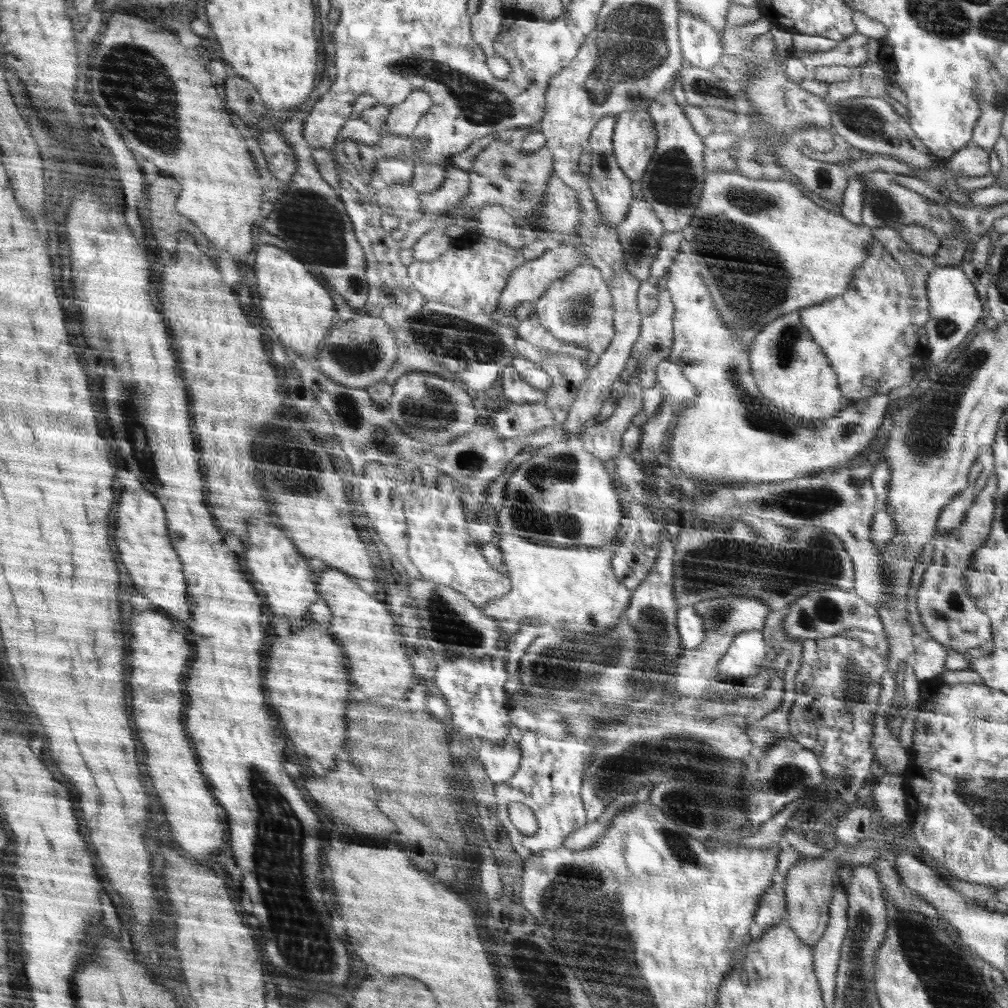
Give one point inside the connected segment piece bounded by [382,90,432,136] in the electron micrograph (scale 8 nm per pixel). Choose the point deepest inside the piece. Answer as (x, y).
(403, 118)

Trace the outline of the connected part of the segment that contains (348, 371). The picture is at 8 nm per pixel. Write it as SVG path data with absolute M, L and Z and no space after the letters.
M361 313L355 319L335 325L316 356L318 370L326 373L332 381L350 388L366 389L366 386L376 384L386 376L398 360L400 350L396 343L395 327L390 327L382 317Z

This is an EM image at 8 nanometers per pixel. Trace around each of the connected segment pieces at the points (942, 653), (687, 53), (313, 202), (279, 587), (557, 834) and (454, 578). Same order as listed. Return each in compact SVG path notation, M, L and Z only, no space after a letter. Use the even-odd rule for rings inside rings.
M932 639L916 649L910 663L916 678L922 681L942 675L945 671L944 662L948 659L948 650L947 646Z
M680 9L680 48L684 60L703 69L711 69L719 63L723 54L723 41L720 33L704 22L703 18Z
M296 110L296 114L289 118L287 122L282 124L281 127L275 128L282 135L282 139L288 141L288 145L292 147L292 151L296 153L296 172L292 174L291 186L283 189L281 192L282 197L278 200L276 199L272 212L264 220L264 230L270 232L270 234L274 234L274 236L278 232L278 238L282 238L290 248L294 246L298 250L298 258L312 272L316 273L330 290L338 291L350 307L363 311L370 296L370 284L366 278L366 252L360 246L359 239L355 238L352 221L350 221L350 217L346 214L342 199L338 197L337 191L340 188L338 172L340 167L336 160L334 160L334 151L324 147L314 149L308 145L308 141L302 135L304 122L306 122L308 114L309 112L306 112L306 110Z
M262 520L252 522L252 534L248 534L248 538L252 538L252 542L248 542L248 570L252 572L252 578L262 584L270 610L280 616L304 618L308 614L308 606L318 600L316 582L310 578L306 558L280 528L264 524Z
M530 730L522 731L520 738L521 760L518 770L508 782L496 784L496 798L498 798L498 818L502 820L504 828L508 830L508 836L512 840L514 850L522 858L532 858L542 850L556 850L564 844L566 836L576 833L576 830L584 828L588 824L586 811L580 797L582 788L582 776L586 766L590 764L590 758L594 756L594 750L598 744L606 744L600 737L576 740L574 737L564 739L552 739L548 736L536 734ZM510 802L522 802L536 817L538 832L524 834L510 824L508 818L504 818L504 812Z
M434 486L416 488L404 496L404 516L408 526L408 556L418 566L424 579L454 588L479 609L510 592L511 578L508 573L488 566L480 554L480 548L470 544L460 496L440 492Z

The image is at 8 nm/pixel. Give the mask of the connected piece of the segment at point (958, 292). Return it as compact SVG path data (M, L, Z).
M954 266L936 267L934 270L929 272L927 280L928 298L931 299L931 320L928 321L928 344L929 354L928 358L930 364L940 363L940 360L944 360L950 350L954 350L960 342L966 340L966 336L974 330L976 322L982 318L982 302L978 300L976 296L976 290L974 286L970 284L970 280L964 276L964 272L960 268L954 268Z

